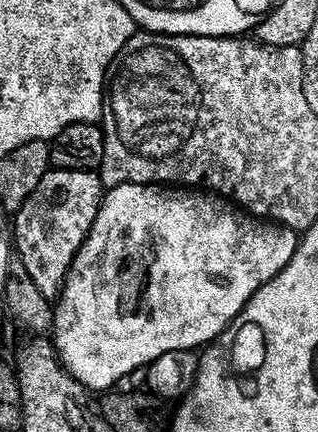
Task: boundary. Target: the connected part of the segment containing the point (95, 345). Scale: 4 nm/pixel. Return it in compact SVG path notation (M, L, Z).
M143 183L114 187L102 198L95 225L56 300L52 342L58 348L81 347L80 382L89 383L96 393L108 392L120 384L117 382L121 378L122 381L134 371L148 368L167 353L196 352L220 337L257 290L271 282L295 257L298 242L298 232L290 227L250 215L216 193Z

